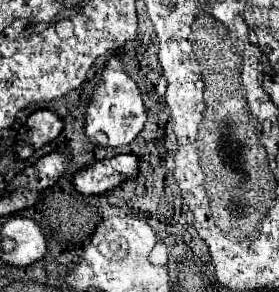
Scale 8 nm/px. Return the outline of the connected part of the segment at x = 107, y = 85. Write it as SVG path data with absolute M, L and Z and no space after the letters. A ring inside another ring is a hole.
M113 57L104 65L102 81L94 87L92 103L86 109L86 123L84 123L84 135L94 145L108 145L108 147L120 147L128 145L136 135L142 131L146 123L146 109L142 103L142 95L136 87L136 83L124 73L122 62L118 57Z

